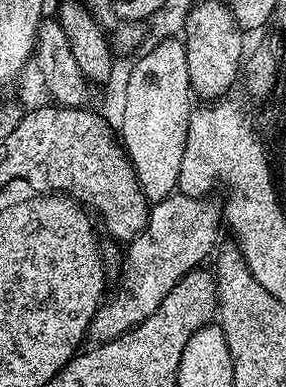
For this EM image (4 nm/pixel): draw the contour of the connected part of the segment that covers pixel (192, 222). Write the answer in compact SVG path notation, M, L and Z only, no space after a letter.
M175 192L149 209L146 228L138 237L127 243L128 274L120 278L120 291L117 292L116 298L108 296L101 301L100 306L96 309L96 315L92 317L92 322L88 326L87 337L93 338L91 340L93 343L99 344L121 338L127 330L132 330L138 324L145 322L156 311L158 304L166 300L170 288L177 286L188 273L203 263L200 261L208 253L211 255L217 249L216 237L220 234L220 210L214 203L208 201L212 200L207 197L195 198Z

